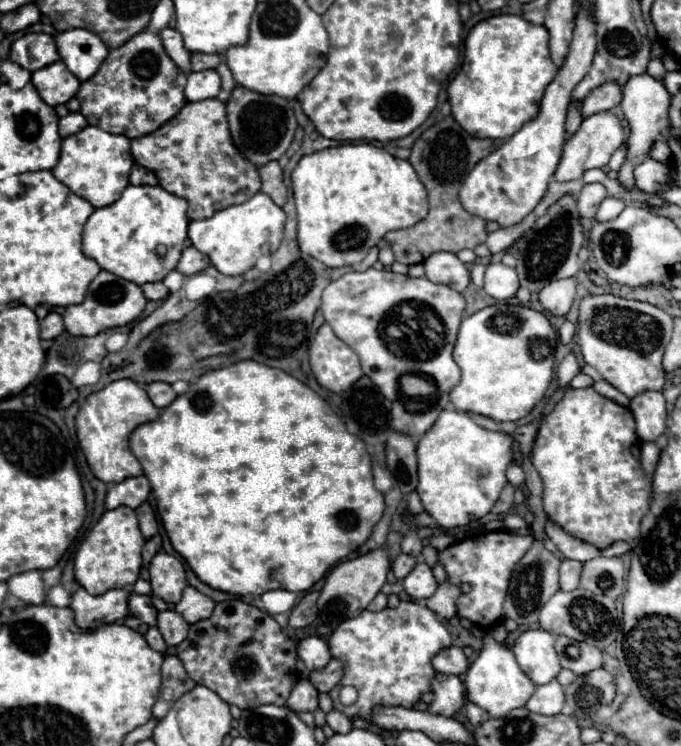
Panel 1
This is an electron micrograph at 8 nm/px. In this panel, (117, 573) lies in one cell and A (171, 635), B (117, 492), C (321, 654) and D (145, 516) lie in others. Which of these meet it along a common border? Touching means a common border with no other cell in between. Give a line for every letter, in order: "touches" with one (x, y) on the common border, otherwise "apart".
A: apart
B: touches (121, 505)
C: apart
D: touches (139, 526)

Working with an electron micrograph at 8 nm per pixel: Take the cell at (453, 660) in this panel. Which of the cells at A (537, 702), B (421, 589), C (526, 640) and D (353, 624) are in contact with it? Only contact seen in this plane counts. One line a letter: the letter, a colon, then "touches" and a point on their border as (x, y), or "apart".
A: apart
B: apart
C: apart
D: touches (434, 655)

